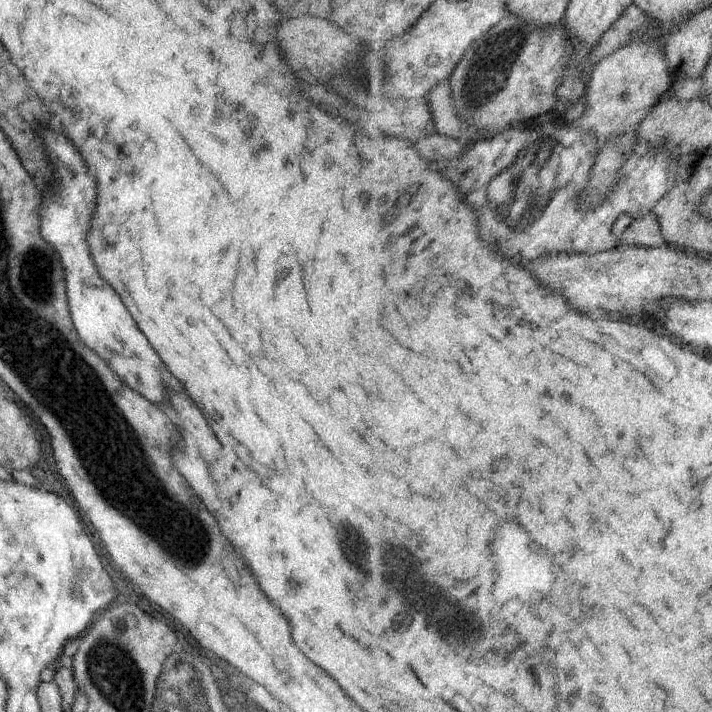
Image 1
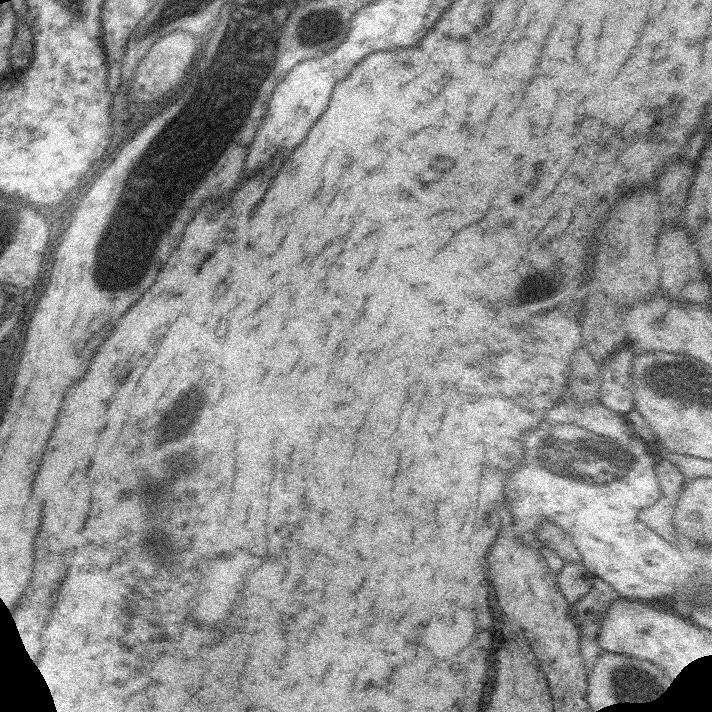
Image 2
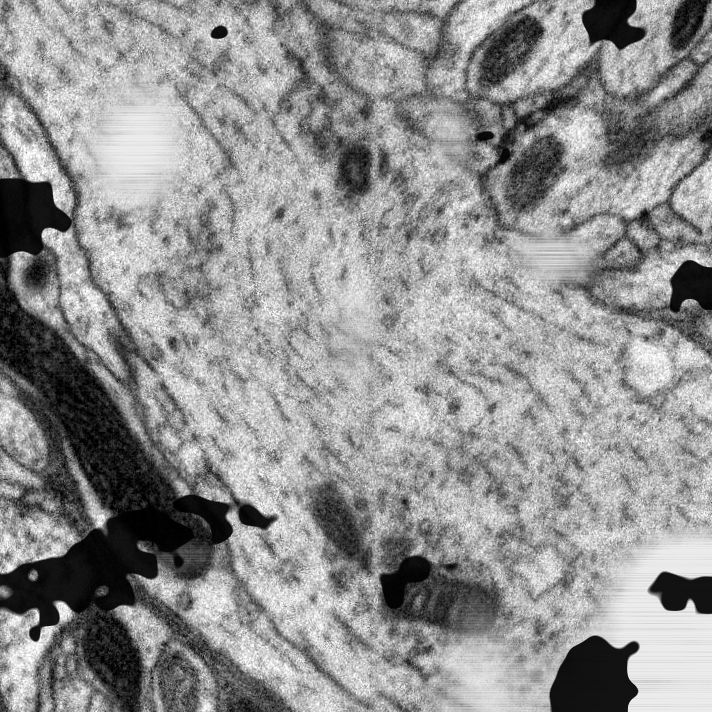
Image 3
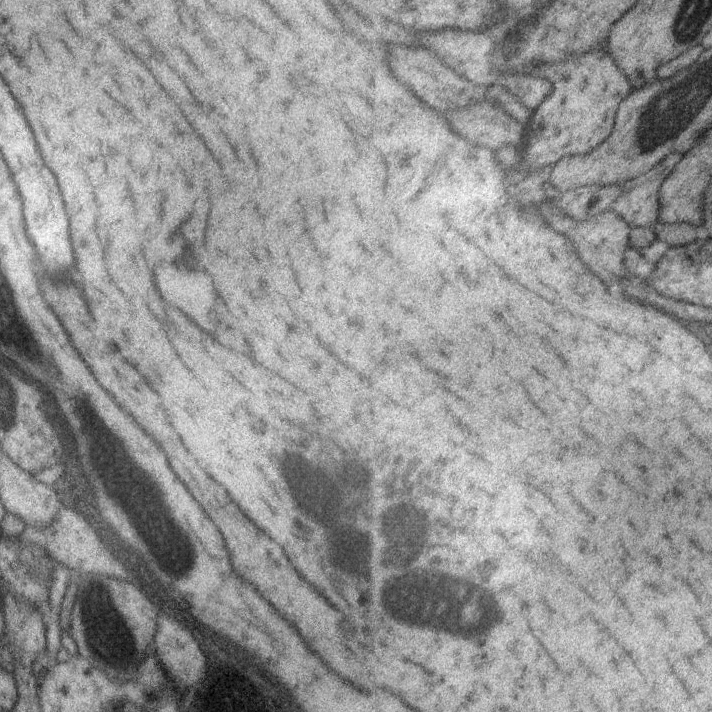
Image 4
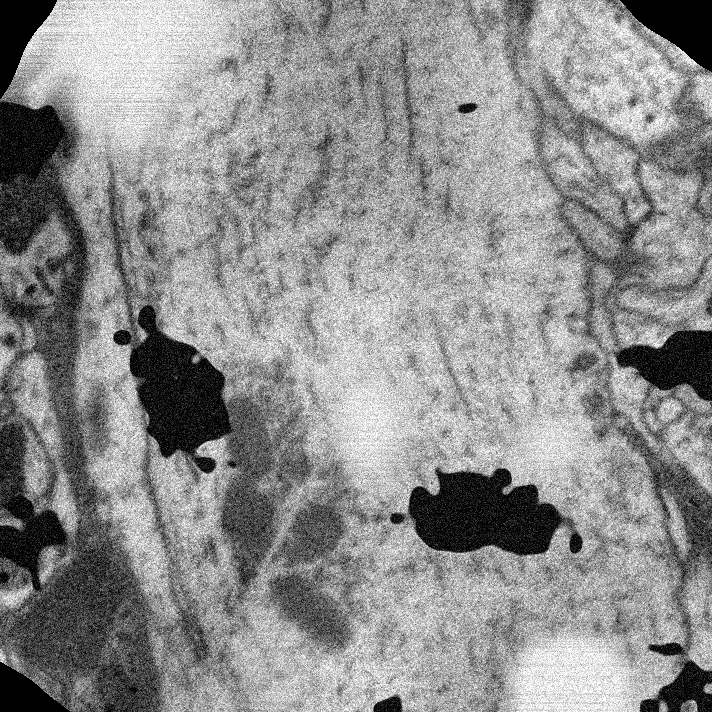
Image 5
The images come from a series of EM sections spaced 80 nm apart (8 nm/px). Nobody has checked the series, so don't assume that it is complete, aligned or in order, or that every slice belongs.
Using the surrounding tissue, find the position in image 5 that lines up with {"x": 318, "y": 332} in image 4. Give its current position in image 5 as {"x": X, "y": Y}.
{"x": 334, "y": 317}

